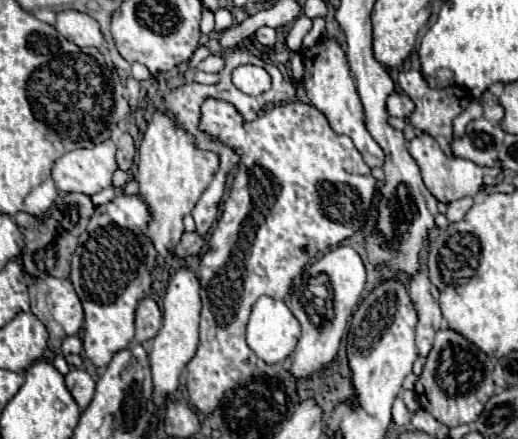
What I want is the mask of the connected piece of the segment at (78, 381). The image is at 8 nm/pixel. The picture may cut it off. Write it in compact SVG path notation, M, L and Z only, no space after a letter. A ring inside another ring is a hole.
M72 368L66 376L66 388L70 390L72 398L76 400L78 408L84 410L90 402L92 402L92 396L94 396L94 380L88 372L84 370L78 370L78 368Z

